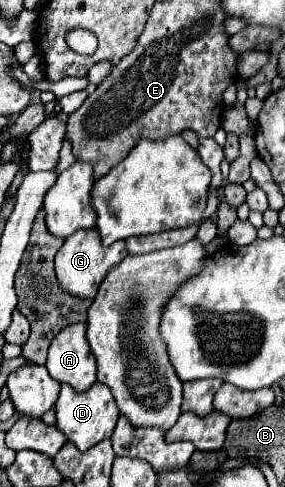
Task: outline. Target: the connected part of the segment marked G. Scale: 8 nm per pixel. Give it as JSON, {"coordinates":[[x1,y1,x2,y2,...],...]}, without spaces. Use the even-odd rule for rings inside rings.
{"coordinates":[[90,229,90,231,78,231,78,235,72,235,70,239,64,241,62,249,56,255,56,279,62,291,70,293,72,297,80,297,80,299,92,299,100,287,100,283,104,281,104,277,108,275,108,271,112,267,116,267,124,257,126,257,126,245,122,243,114,243,114,247,106,247,106,251,102,251,102,245,98,243,98,231]]}

